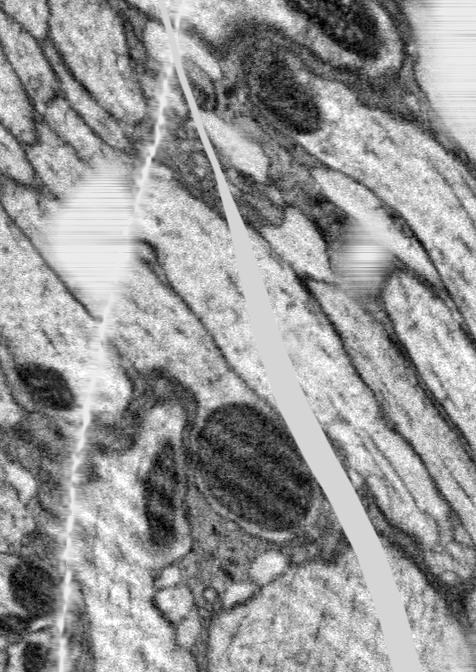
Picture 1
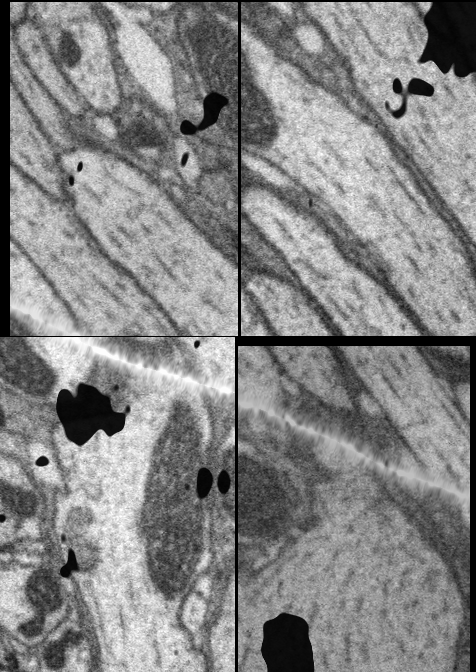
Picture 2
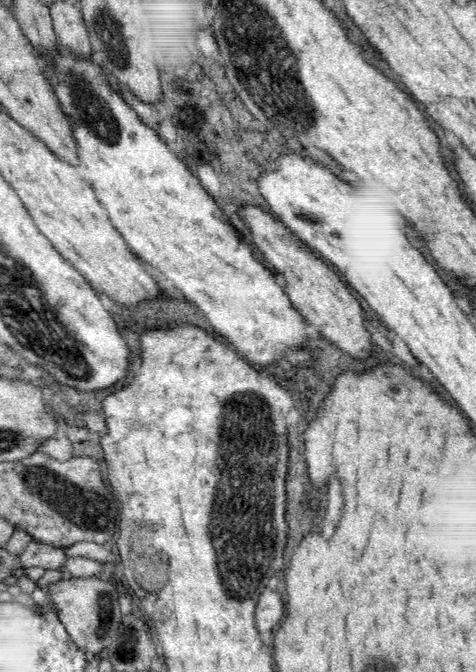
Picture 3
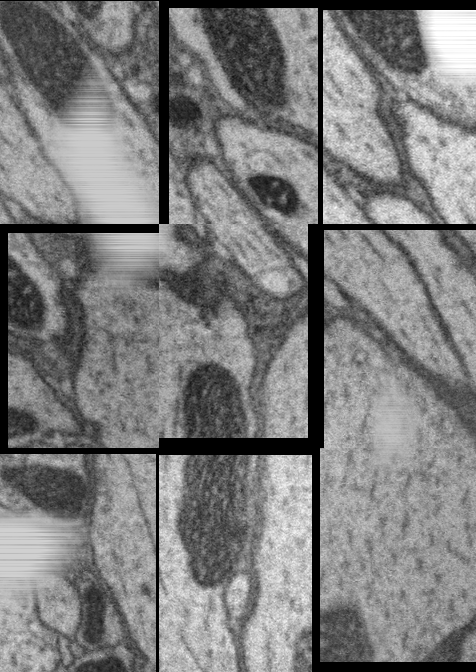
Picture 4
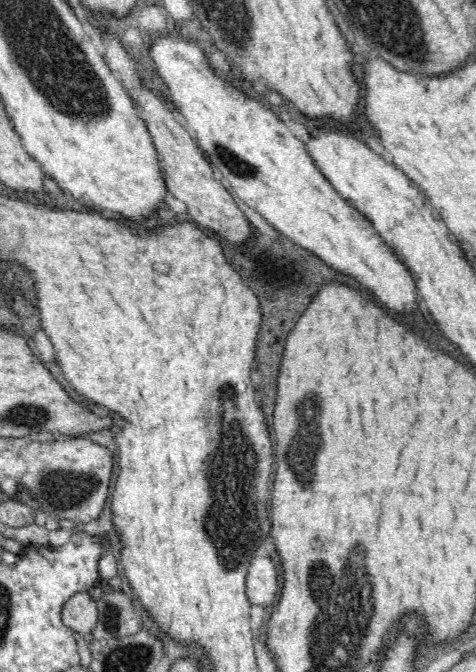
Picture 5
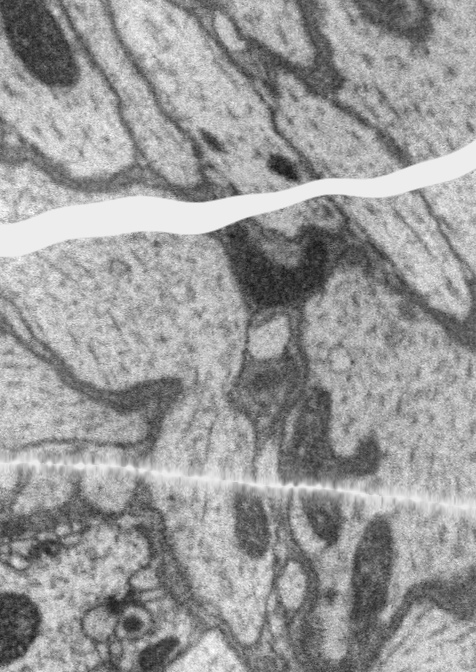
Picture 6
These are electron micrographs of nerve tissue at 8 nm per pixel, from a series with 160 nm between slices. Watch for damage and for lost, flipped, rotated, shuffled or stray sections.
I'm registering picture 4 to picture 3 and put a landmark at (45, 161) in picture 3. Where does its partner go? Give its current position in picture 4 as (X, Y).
(21, 137)

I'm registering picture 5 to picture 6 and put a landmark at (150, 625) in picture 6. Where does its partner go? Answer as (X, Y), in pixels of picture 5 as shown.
(144, 622)

